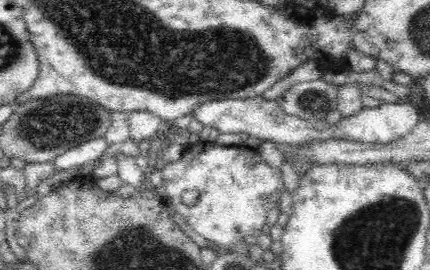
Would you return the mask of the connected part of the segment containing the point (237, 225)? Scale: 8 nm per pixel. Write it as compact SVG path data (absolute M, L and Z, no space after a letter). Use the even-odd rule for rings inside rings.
M200 140L196 144L185 146L181 158L176 162L166 163L160 171L162 186L159 192L162 198L208 243L219 247L219 252L230 252L238 242L254 241L260 236L262 228L267 224L269 211L273 207L278 208L285 190L280 168L270 166L256 150L249 149L244 144L217 146L215 143ZM187 191L198 193L197 201L192 205L186 205L182 201L182 195Z

